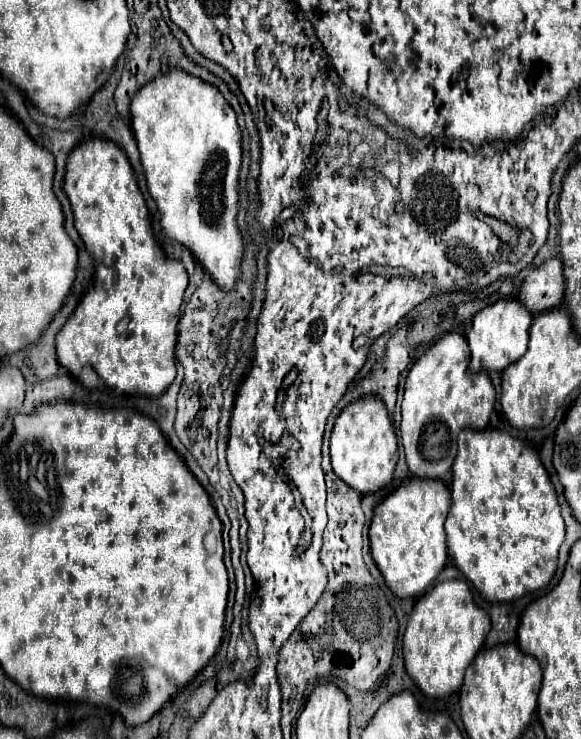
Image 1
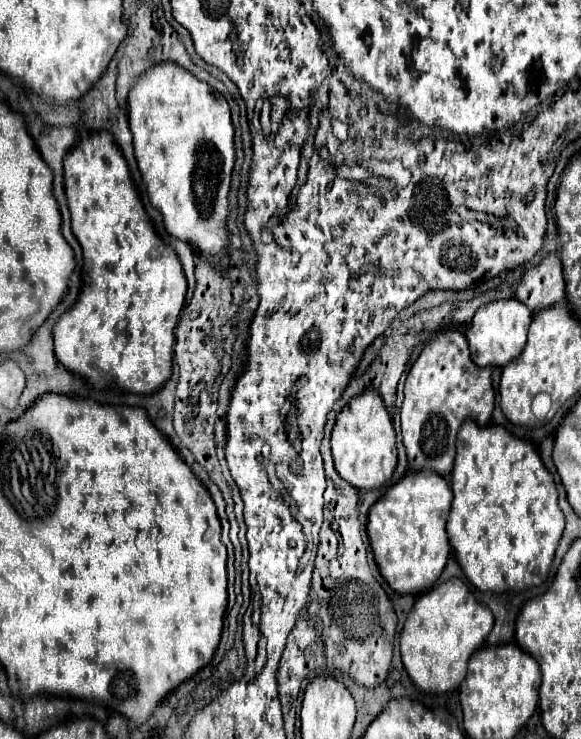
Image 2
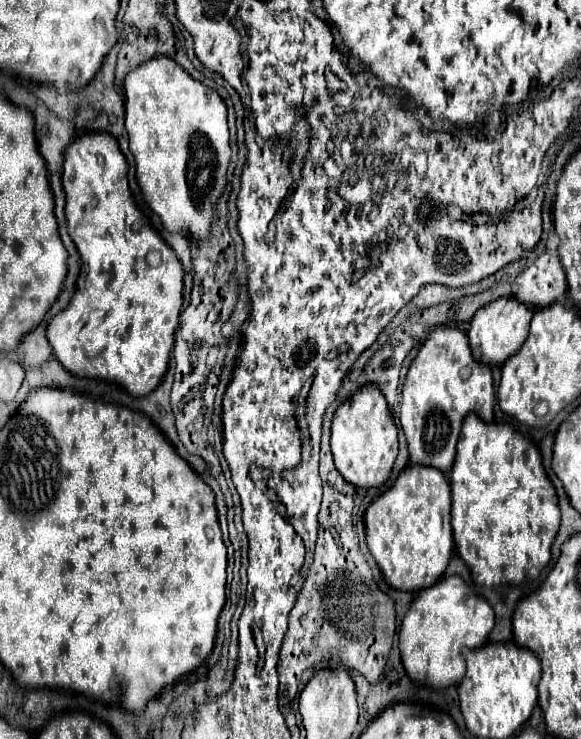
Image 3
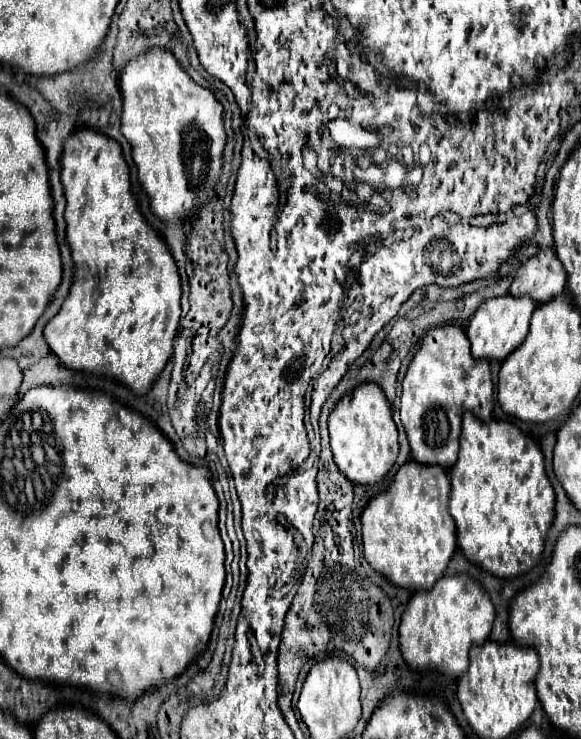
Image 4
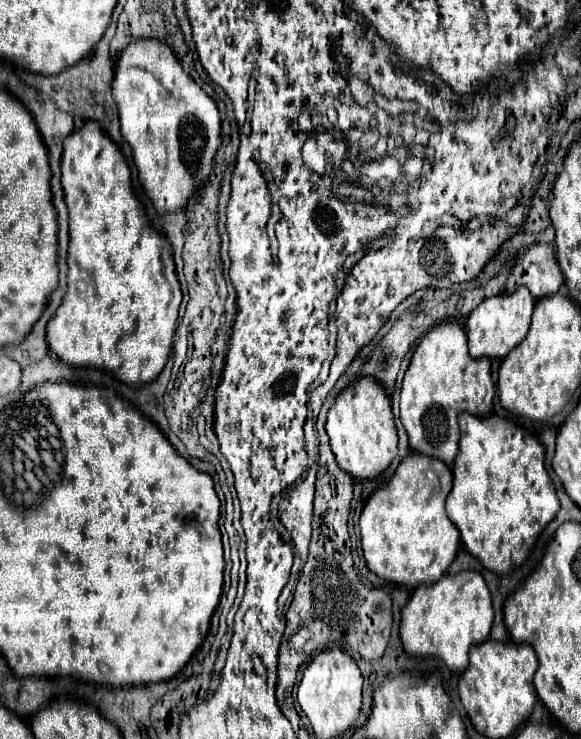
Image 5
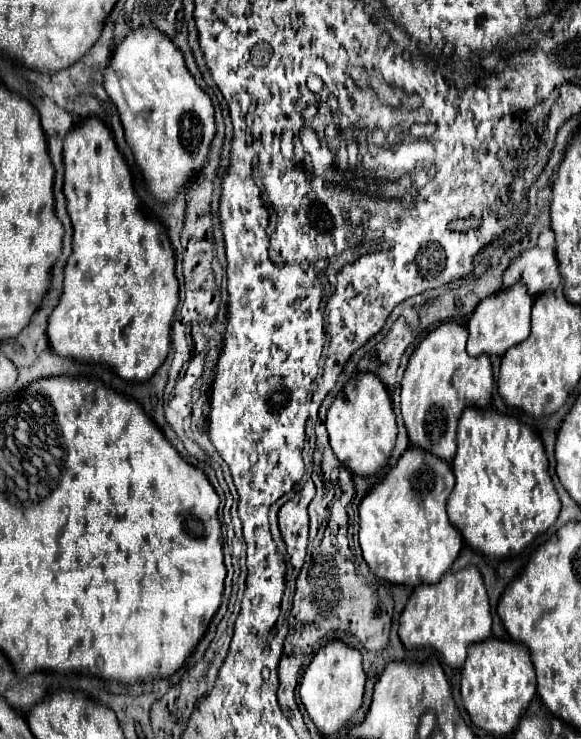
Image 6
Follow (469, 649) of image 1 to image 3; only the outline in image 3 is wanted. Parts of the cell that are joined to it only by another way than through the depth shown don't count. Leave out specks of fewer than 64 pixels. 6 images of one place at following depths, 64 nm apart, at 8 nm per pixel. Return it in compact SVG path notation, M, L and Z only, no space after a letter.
M442 578L432 588L418 592L400 628L400 654L408 676L414 682L432 688L448 688L458 684L466 674L466 652L486 644L494 626L494 610L460 578Z

